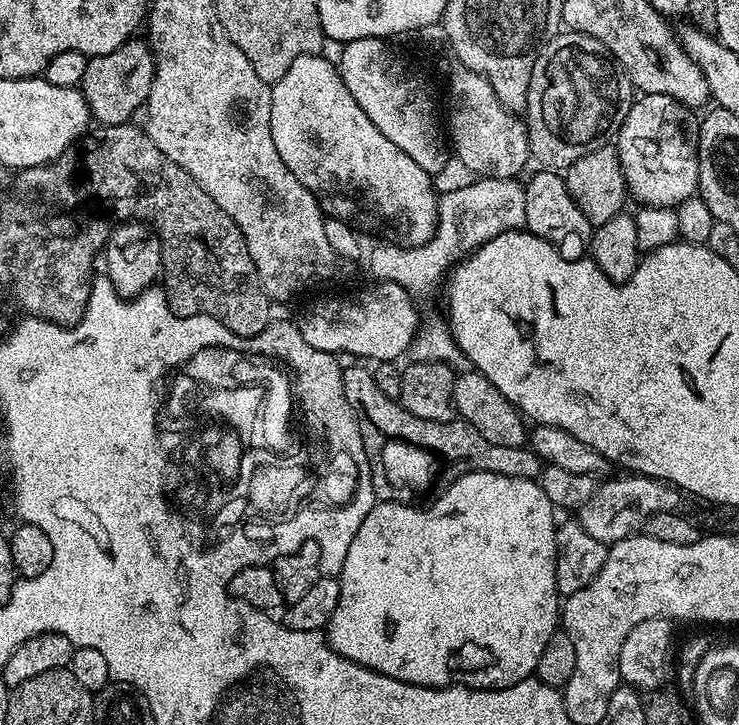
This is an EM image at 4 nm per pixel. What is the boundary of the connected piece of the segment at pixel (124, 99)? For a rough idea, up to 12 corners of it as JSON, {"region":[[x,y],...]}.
{"region":[[144,38],[91,57],[78,85],[100,126],[147,105],[156,59]]}

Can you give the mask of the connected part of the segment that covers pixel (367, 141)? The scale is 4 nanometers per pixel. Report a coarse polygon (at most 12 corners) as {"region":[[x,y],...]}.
{"region":[[298,58],[271,85],[278,158],[337,217],[430,241],[433,177]]}

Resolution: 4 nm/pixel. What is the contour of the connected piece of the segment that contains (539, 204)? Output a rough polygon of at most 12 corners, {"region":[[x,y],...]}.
{"region":[[536,170],[524,184],[524,228],[567,260],[582,260],[593,225],[563,175]]}

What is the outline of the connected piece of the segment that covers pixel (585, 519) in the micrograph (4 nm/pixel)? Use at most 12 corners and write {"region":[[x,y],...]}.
{"region":[[605,479],[578,509],[606,546],[637,535],[654,514],[675,512],[681,493],[662,480]]}

